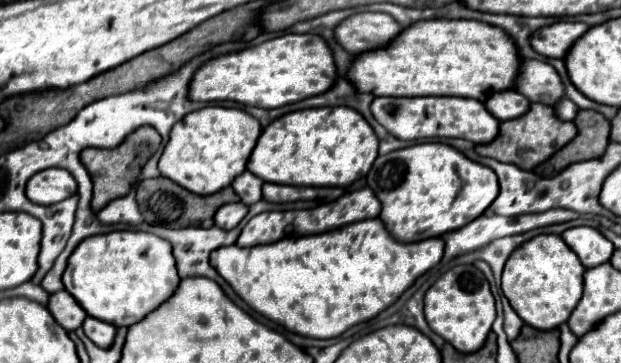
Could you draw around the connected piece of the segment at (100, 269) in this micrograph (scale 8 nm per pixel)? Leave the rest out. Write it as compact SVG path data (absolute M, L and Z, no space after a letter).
M116 230L82 240L68 258L62 282L88 316L120 328L140 322L172 296L180 276L168 240L140 230Z

